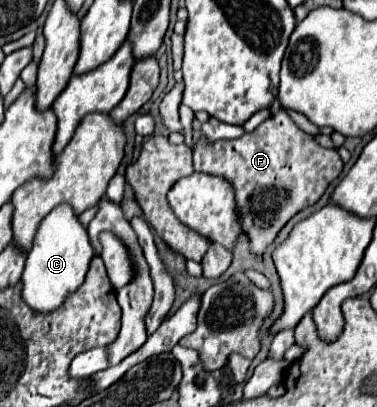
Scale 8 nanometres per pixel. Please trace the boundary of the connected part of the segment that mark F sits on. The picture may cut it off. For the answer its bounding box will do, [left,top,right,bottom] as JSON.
[193,109,343,255]

